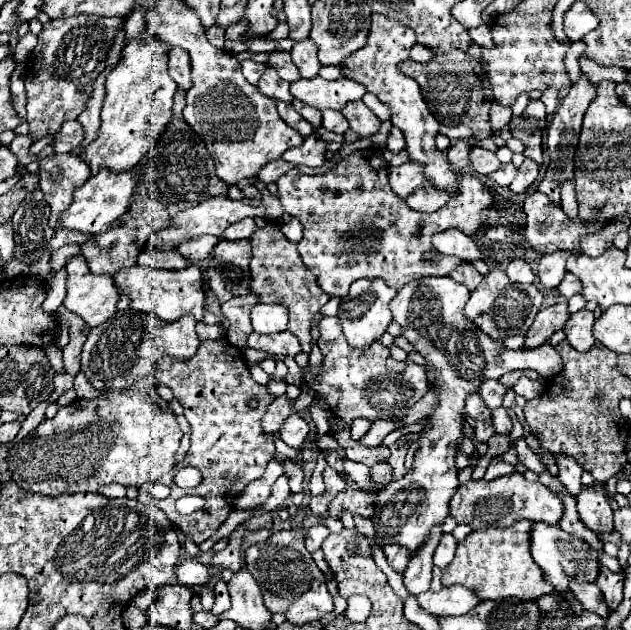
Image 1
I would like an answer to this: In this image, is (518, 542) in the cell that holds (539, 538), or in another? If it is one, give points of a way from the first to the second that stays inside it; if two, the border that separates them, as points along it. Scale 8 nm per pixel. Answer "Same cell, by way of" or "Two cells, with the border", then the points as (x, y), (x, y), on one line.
Two cells, with the border (533, 522), (532, 530), (529, 532), (530, 553), (533, 560), (536, 561), (544, 572), (546, 581), (553, 585), (555, 592)

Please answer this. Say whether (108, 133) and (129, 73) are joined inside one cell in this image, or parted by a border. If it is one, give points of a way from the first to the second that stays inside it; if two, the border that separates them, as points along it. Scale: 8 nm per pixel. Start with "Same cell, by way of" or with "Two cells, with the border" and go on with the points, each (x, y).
Same cell, by way of (117, 115)

